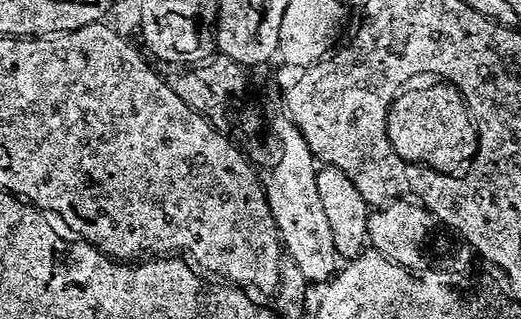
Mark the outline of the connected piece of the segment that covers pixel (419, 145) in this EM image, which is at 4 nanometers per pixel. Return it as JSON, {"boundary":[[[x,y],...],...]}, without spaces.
{"boundary":[[[446,82],[434,83],[419,88],[408,87],[394,97],[388,110],[388,139],[395,152],[408,162],[426,165],[441,173],[458,173],[477,154],[476,122],[456,86]]]}

